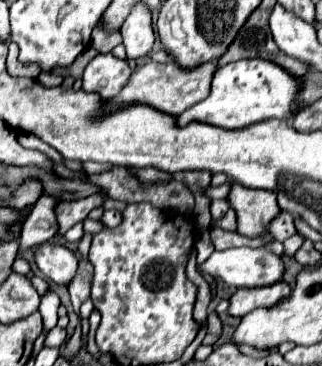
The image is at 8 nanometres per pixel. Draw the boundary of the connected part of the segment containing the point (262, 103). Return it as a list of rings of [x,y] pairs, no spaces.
[[[241,59],[235,63],[227,63],[217,67],[211,81],[211,93],[201,103],[189,107],[181,115],[175,117],[181,127],[191,121],[209,123],[223,129],[243,129],[247,125],[265,121],[265,119],[289,119],[289,105],[301,89],[301,81],[293,79],[285,69],[265,59]]]

